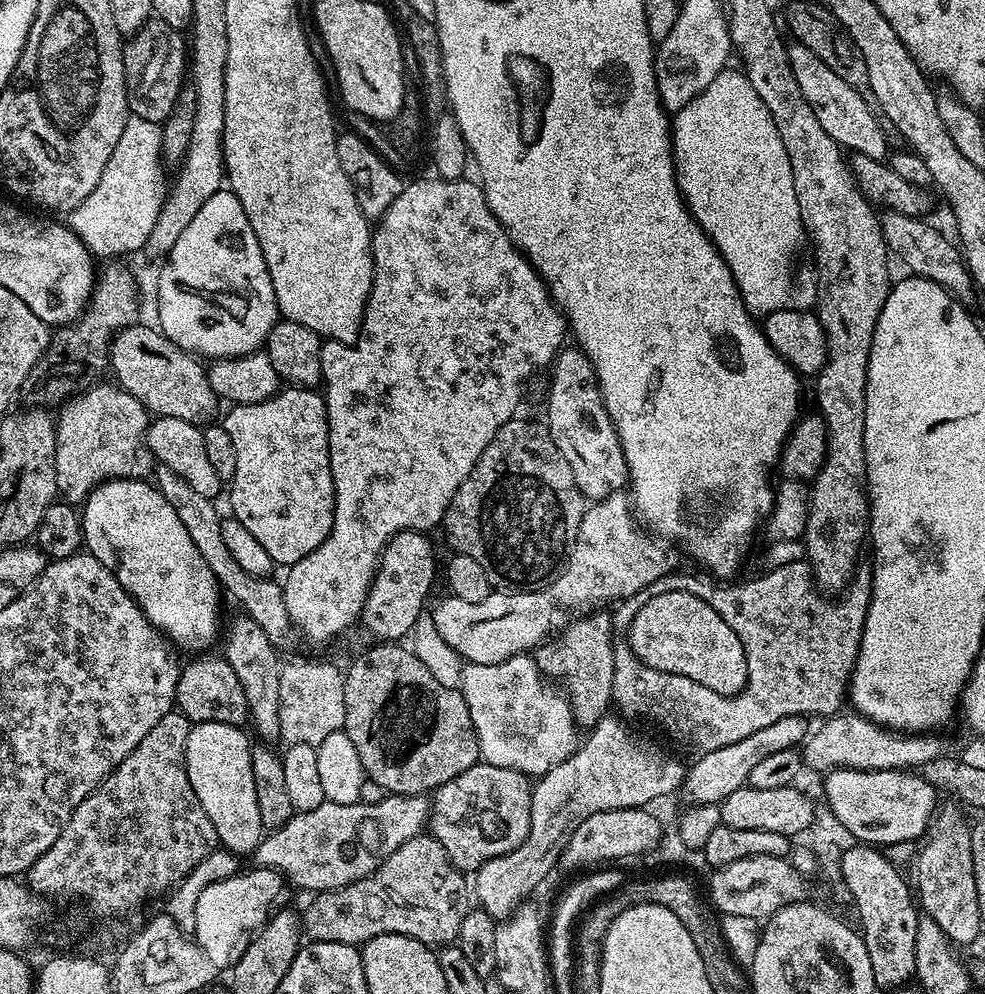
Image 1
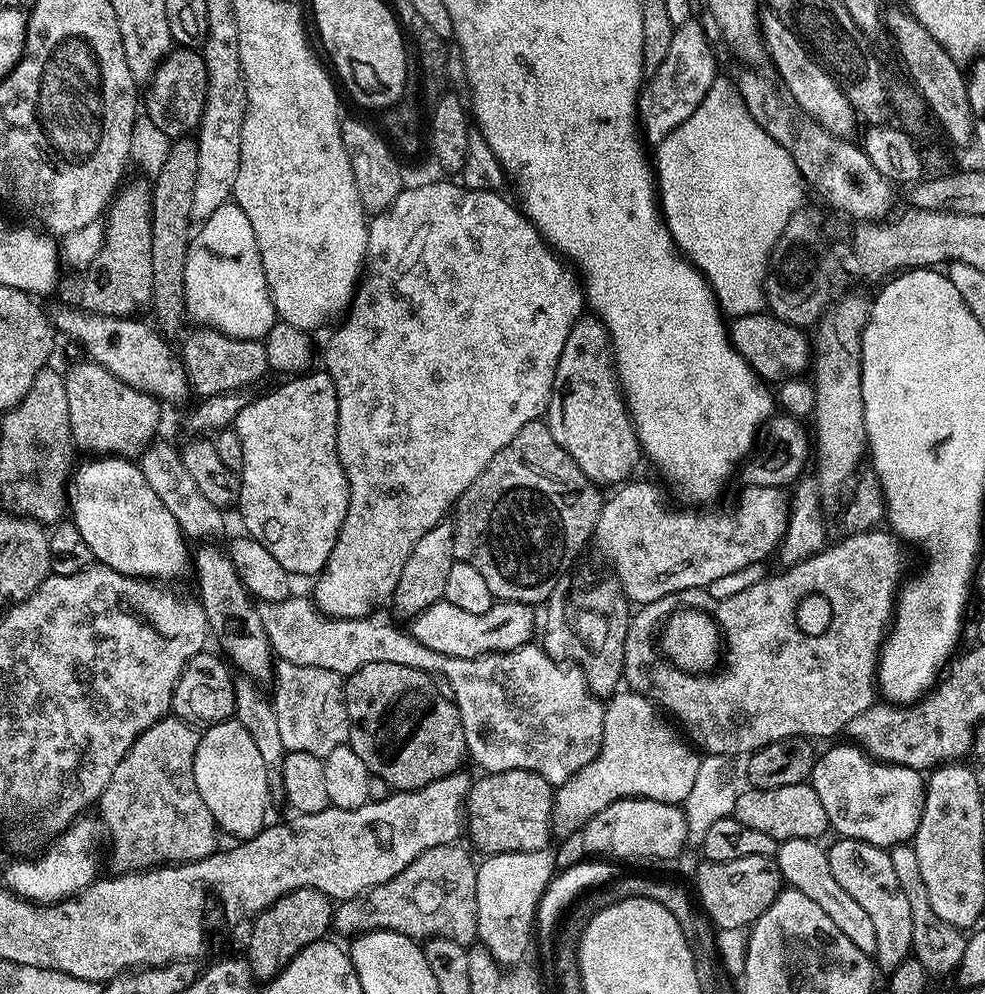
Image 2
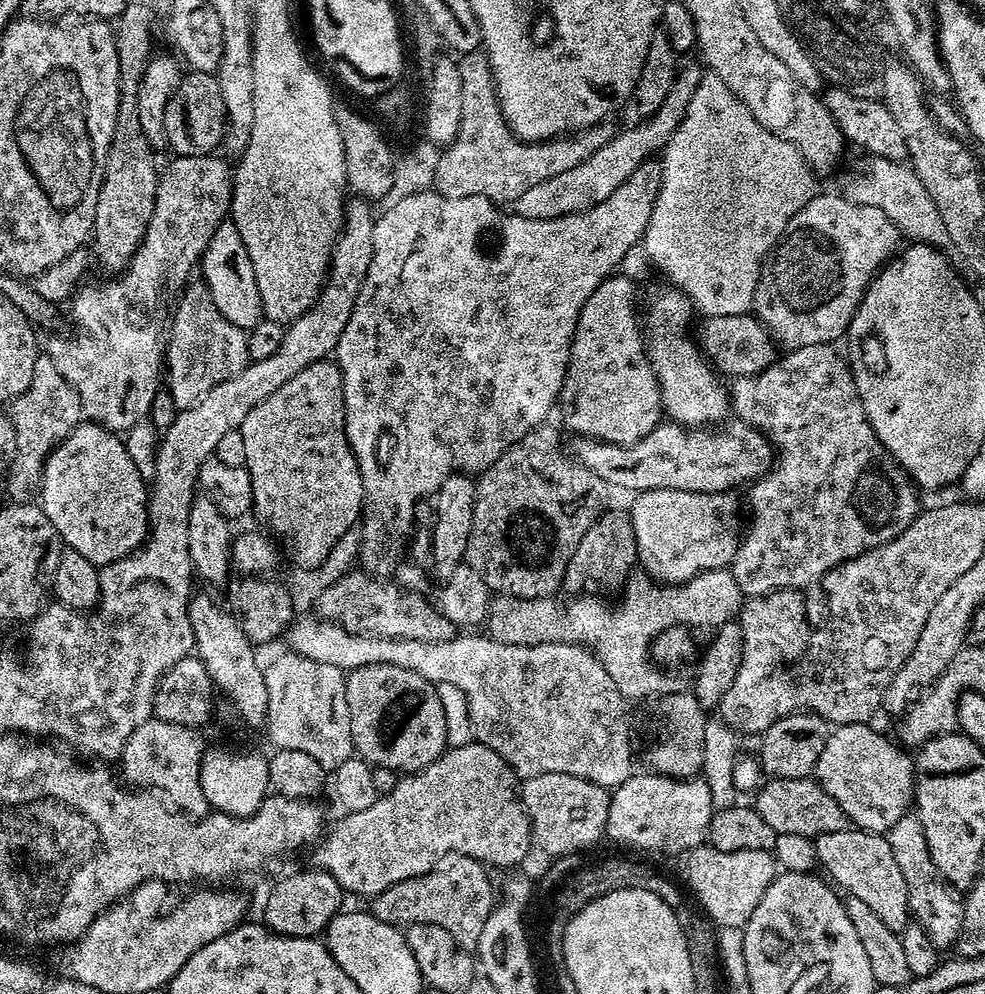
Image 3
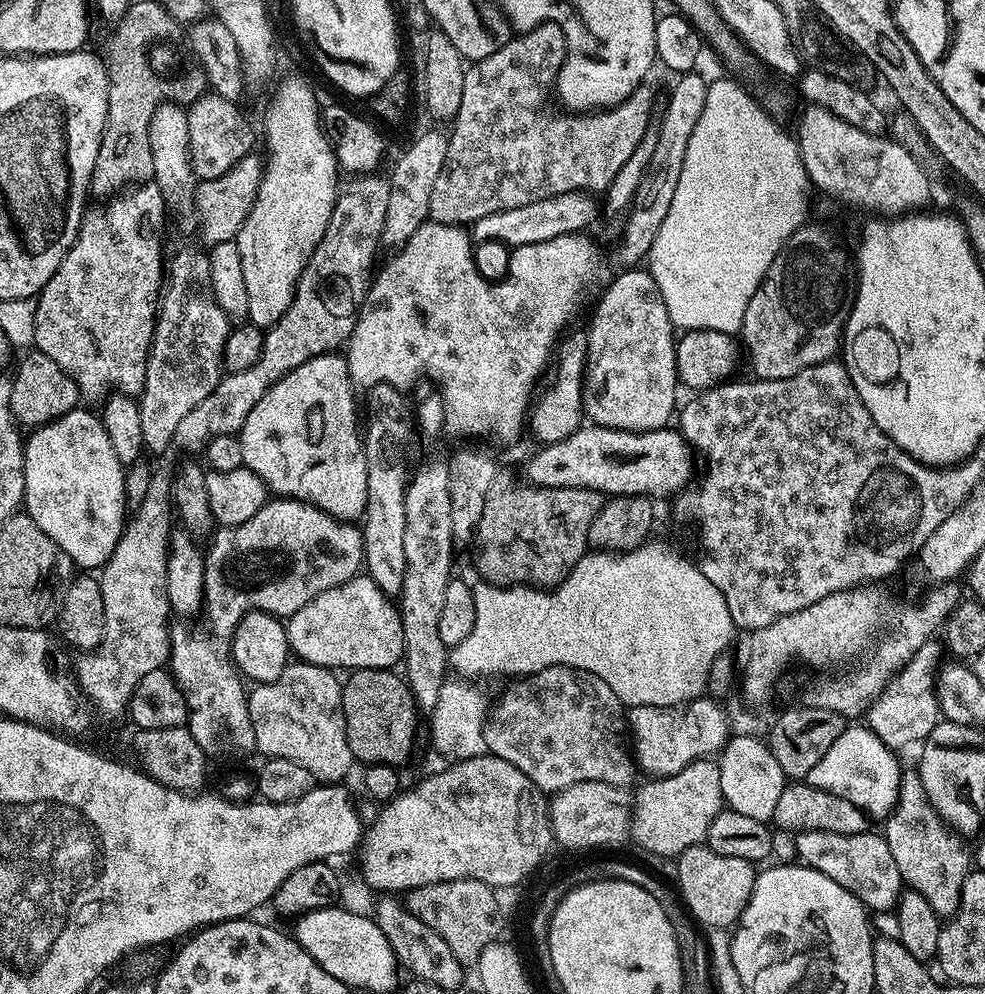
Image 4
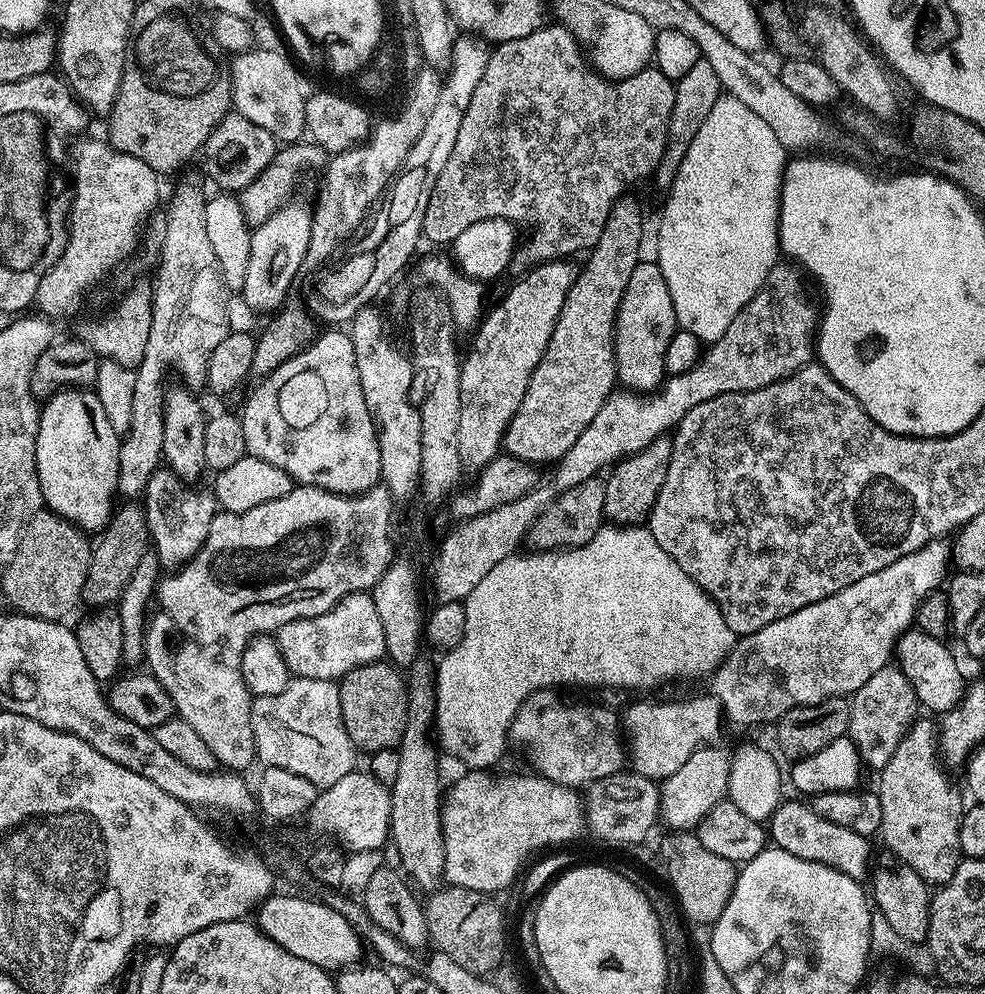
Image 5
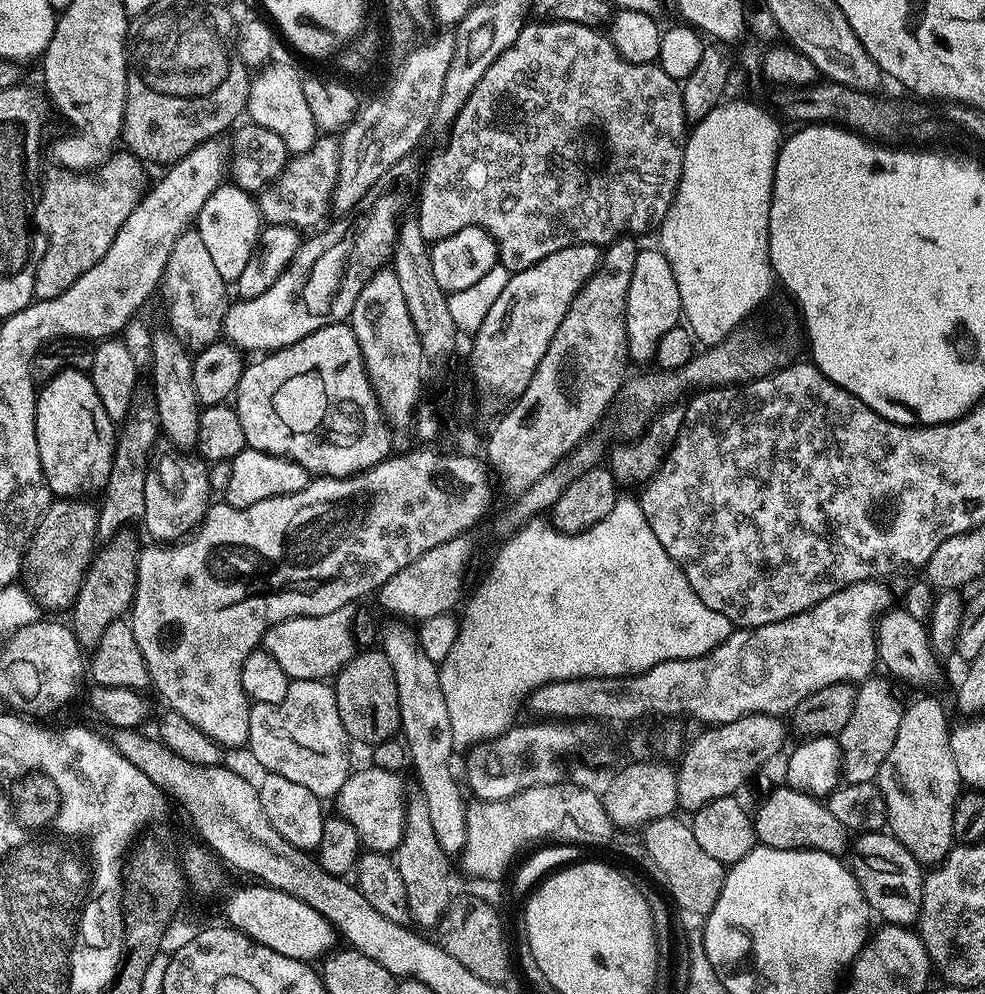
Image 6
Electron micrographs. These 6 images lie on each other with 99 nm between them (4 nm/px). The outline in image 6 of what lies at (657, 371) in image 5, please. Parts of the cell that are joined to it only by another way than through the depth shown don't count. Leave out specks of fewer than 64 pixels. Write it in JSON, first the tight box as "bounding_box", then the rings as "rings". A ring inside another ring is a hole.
{"bounding_box":[626,246,682,361],"rings":[[[652,246],[637,251],[634,262],[634,278],[630,278],[630,294],[626,298],[626,330],[628,331],[628,354],[633,361],[651,361],[656,354],[656,343],[668,330],[674,330],[682,320],[678,282],[674,282],[674,270],[666,262],[659,247]],[[654,281],[649,302],[642,299],[642,286],[645,282]]]}

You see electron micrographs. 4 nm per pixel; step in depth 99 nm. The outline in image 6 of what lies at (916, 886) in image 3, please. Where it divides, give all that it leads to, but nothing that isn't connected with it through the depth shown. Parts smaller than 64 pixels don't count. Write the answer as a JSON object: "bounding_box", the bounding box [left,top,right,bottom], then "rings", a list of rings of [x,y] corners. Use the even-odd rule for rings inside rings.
{"bounding_box":[875,696,962,866],"rings":[[[924,696],[903,709],[901,725],[890,754],[882,762],[875,783],[885,798],[888,808],[887,831],[892,833],[922,866],[935,866],[948,856],[954,847],[954,805],[962,791],[958,766],[954,766],[954,754],[950,754],[950,719],[948,712],[932,696]]]}

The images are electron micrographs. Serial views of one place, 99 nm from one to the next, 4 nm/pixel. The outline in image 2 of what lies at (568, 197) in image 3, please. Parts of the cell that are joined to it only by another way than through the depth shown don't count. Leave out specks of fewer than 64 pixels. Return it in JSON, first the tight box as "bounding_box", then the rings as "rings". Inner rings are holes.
{"bounding_box":[636,18,718,146],"rings":[[[693,18],[685,24],[679,25],[674,34],[674,39],[670,41],[670,51],[666,54],[662,66],[647,79],[647,82],[640,89],[640,96],[636,100],[636,115],[638,117],[638,127],[642,133],[643,139],[649,145],[655,146],[663,142],[671,132],[676,130],[706,98],[706,90],[718,79],[716,72],[716,56],[712,53],[713,41],[707,32],[704,31],[704,25],[699,19]]]}

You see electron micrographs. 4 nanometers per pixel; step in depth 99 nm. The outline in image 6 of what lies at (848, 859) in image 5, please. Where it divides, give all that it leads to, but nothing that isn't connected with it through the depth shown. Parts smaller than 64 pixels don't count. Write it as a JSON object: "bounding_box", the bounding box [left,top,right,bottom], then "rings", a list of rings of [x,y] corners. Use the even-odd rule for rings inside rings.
{"bounding_box":[754,786,850,856],"rings":[[[789,786],[776,788],[760,804],[760,809],[755,809],[754,823],[756,825],[756,838],[763,847],[774,850],[798,850],[809,848],[815,852],[825,852],[831,856],[843,853],[850,844],[850,832],[838,822],[823,799],[810,795],[808,792],[799,792]]]}

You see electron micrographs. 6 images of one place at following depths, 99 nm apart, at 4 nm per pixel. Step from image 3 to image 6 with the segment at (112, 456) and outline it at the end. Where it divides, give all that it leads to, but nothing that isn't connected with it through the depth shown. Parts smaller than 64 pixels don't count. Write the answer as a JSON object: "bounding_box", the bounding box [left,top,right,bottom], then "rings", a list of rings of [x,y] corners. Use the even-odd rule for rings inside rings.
{"bounding_box":[36,368,118,498],"rings":[[[66,368],[56,376],[49,376],[43,381],[44,389],[41,387],[36,394],[36,437],[38,438],[38,458],[42,458],[42,470],[46,474],[46,482],[50,486],[53,497],[56,498],[76,498],[81,494],[88,494],[91,488],[96,490],[103,489],[107,482],[107,475],[111,472],[112,456],[115,454],[116,442],[118,437],[118,428],[114,421],[110,418],[110,414],[106,414],[106,409],[102,407],[102,398],[98,398],[98,394],[94,390],[94,382],[88,372],[80,372],[76,368]]]}

